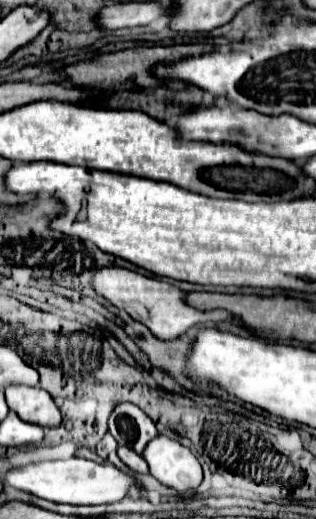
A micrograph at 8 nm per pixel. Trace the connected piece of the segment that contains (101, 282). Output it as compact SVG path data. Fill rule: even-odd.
M105 266L105 268L97 268L95 276L91 280L91 286L95 288L95 292L99 296L103 296L105 300L109 300L113 306L125 310L131 318L135 318L137 322L143 322L157 338L169 340L169 338L177 338L183 332L187 332L193 324L201 324L201 322L219 322L219 320L229 320L231 316L225 310L195 310L191 306L187 306L183 302L183 290L159 282L155 278L143 276L139 272L127 270L127 268L119 268L119 266Z

